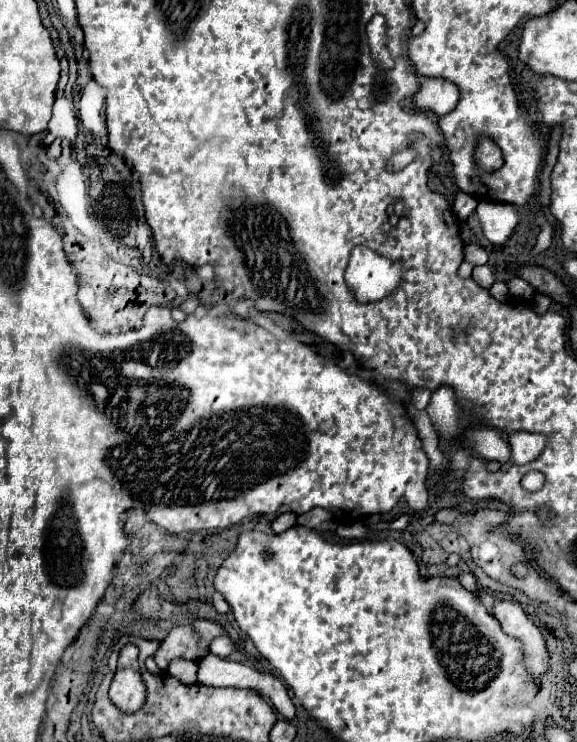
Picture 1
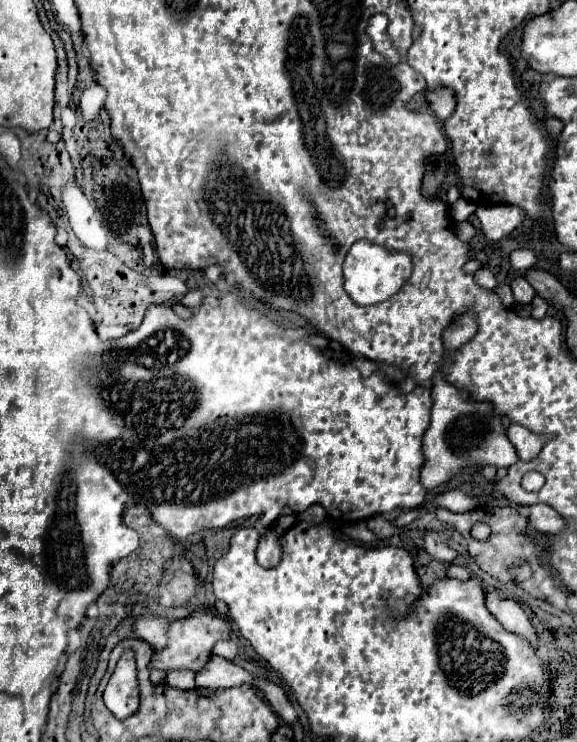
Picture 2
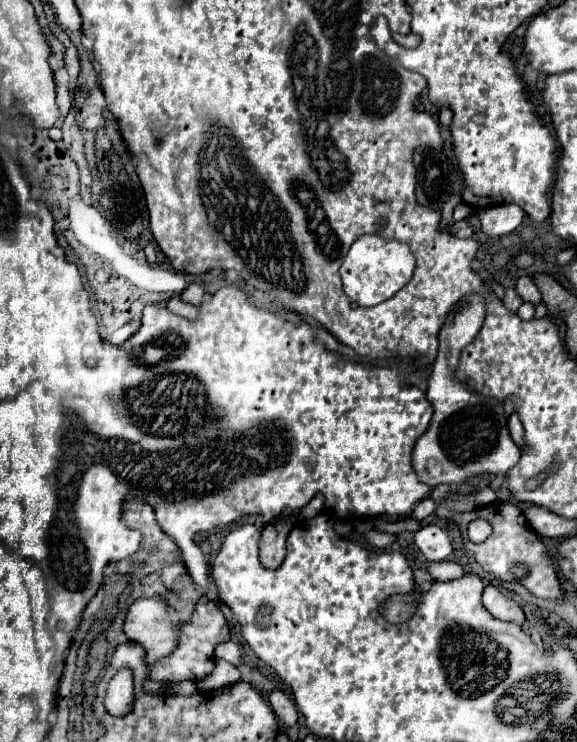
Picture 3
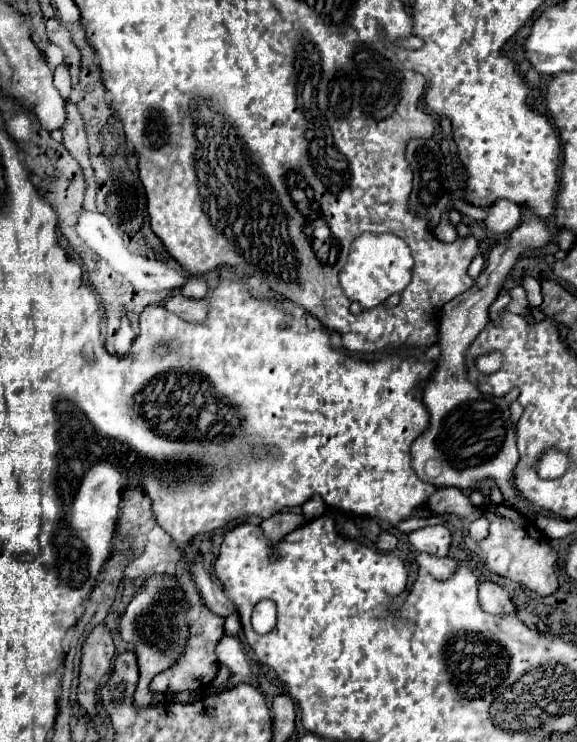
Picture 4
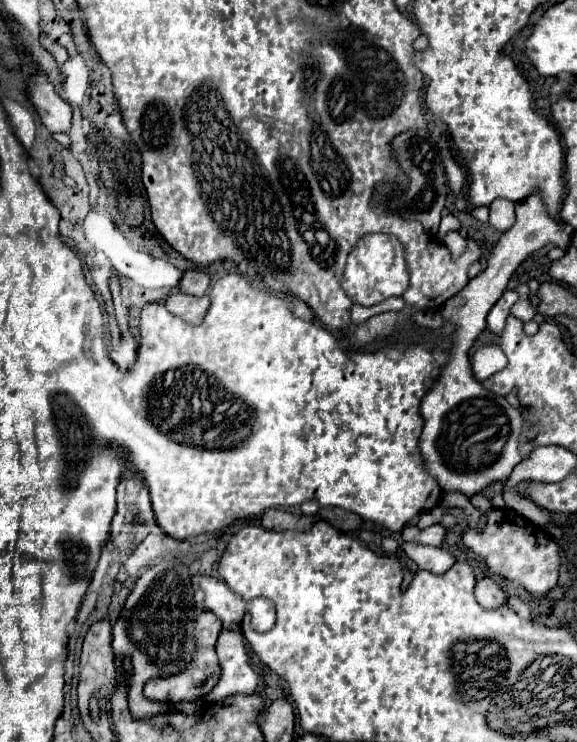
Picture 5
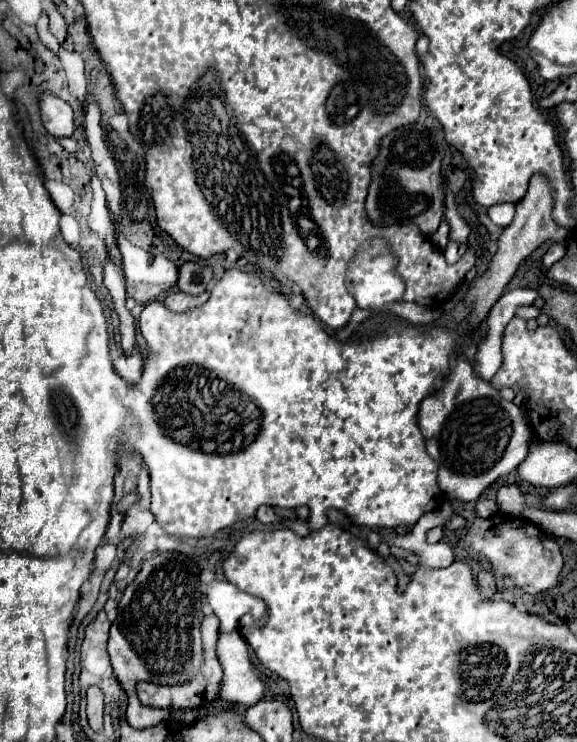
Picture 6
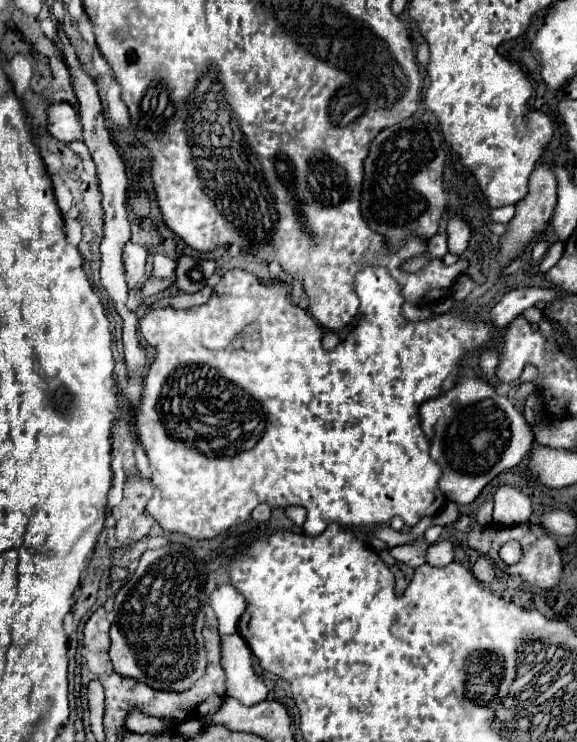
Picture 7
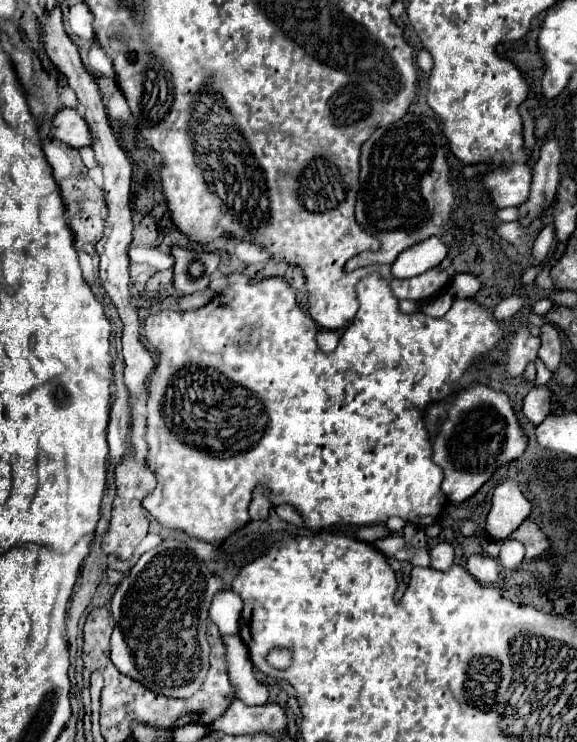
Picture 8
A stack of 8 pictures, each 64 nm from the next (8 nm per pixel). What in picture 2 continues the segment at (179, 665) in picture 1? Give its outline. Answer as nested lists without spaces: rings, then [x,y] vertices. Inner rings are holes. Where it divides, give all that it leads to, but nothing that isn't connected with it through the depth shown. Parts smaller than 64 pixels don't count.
[[[172,670],[166,674],[166,682],[182,690],[192,690],[196,686],[192,670]]]

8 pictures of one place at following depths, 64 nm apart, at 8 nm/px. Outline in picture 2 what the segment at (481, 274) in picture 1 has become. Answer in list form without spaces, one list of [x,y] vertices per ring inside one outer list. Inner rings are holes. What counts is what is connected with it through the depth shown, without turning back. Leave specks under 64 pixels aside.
[[[480,268],[474,272],[474,280],[482,286],[482,288],[494,288],[496,286],[496,278],[488,268]]]

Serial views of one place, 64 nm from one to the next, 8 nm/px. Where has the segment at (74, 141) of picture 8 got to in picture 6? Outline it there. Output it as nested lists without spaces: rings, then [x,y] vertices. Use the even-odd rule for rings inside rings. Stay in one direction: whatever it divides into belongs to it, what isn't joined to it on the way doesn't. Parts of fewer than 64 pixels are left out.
[[[42,92],[38,98],[40,104],[40,114],[42,114],[42,124],[52,136],[72,136],[76,126],[74,126],[74,114],[68,102],[62,98],[56,98],[50,92]]]

